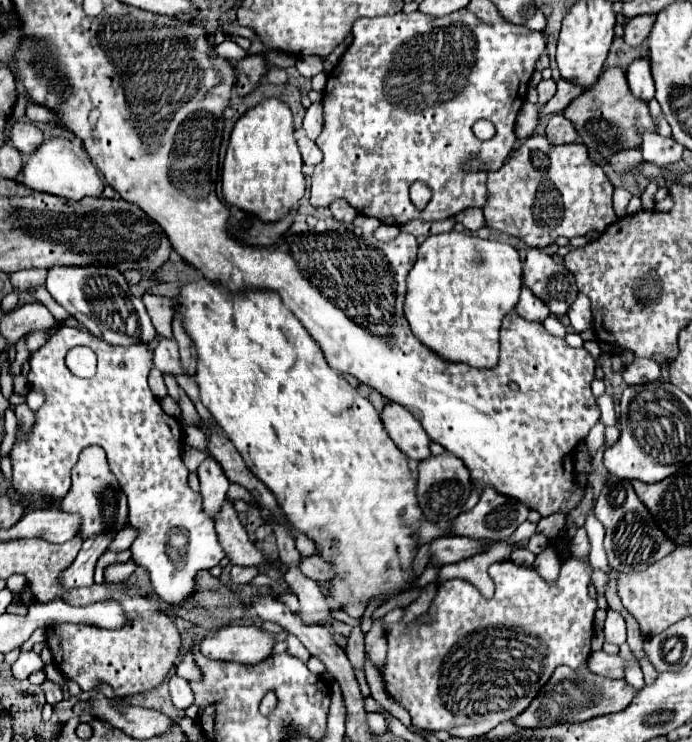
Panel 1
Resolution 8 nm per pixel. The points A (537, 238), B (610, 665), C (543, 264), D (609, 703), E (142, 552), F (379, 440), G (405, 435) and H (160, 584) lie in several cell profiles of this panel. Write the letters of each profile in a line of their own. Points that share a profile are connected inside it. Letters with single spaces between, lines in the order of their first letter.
A
B
C
D
E H
F
G

